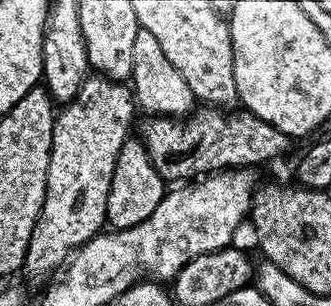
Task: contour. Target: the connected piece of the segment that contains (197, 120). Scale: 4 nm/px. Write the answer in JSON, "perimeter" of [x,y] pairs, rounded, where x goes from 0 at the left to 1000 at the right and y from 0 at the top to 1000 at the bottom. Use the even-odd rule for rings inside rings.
{"perimeter":[[[601,350],[550,389],[465,376],[441,386],[426,458],[495,595],[565,598],[701,546],[785,546],[804,526],[861,510],[885,474],[873,441],[837,428],[837,415],[776,376],[725,363],[674,386],[662,369],[671,366],[650,350]]]}

